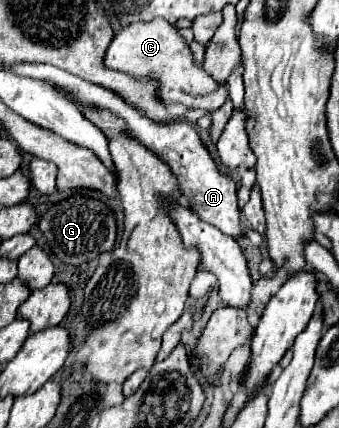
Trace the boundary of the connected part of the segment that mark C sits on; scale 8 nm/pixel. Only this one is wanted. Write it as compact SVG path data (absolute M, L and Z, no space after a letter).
M154 18L150 22L132 22L118 32L106 50L104 62L110 70L130 74L138 80L158 82L158 98L170 102L182 102L188 108L202 108L206 112L218 110L228 100L226 86L214 82L202 66L192 62L192 54L184 38L178 34L176 26L168 24L164 18Z

